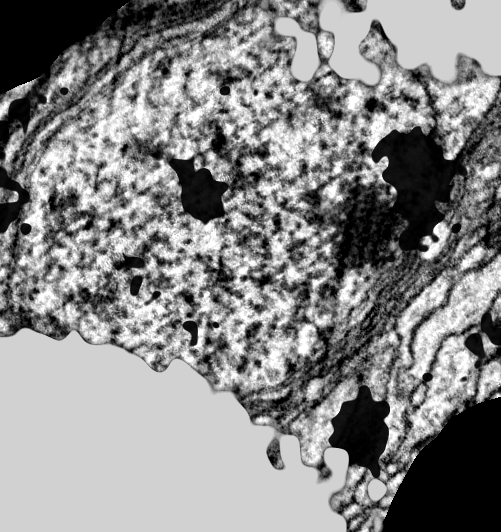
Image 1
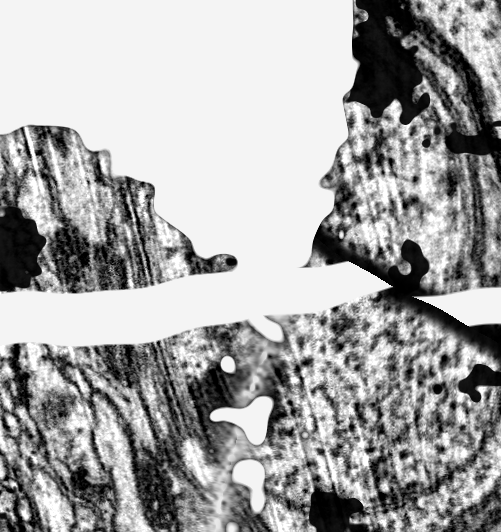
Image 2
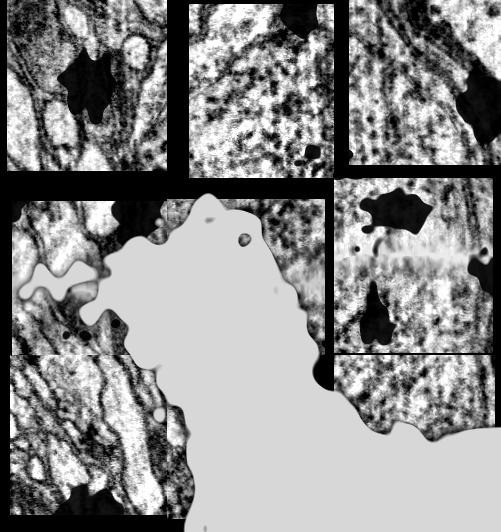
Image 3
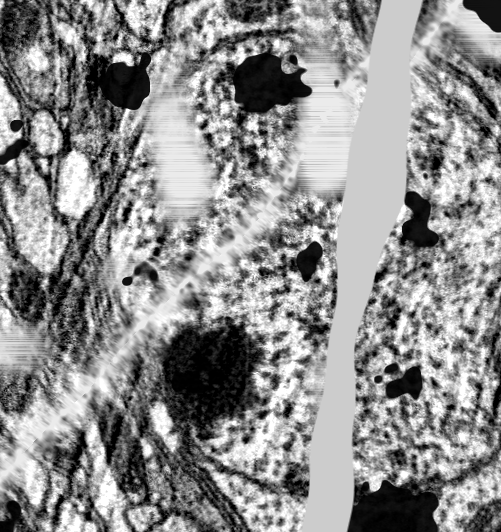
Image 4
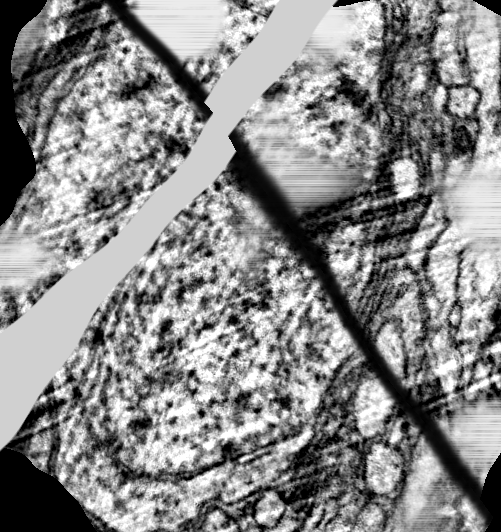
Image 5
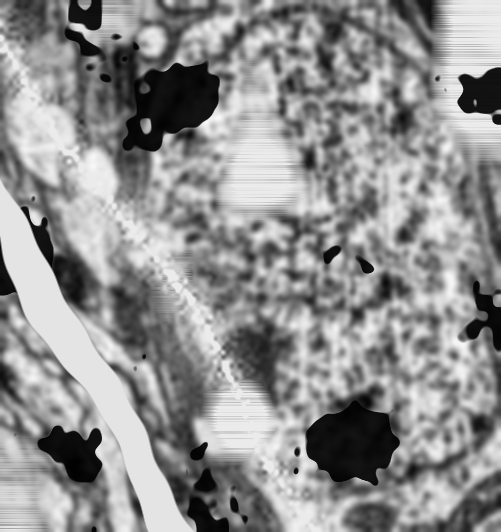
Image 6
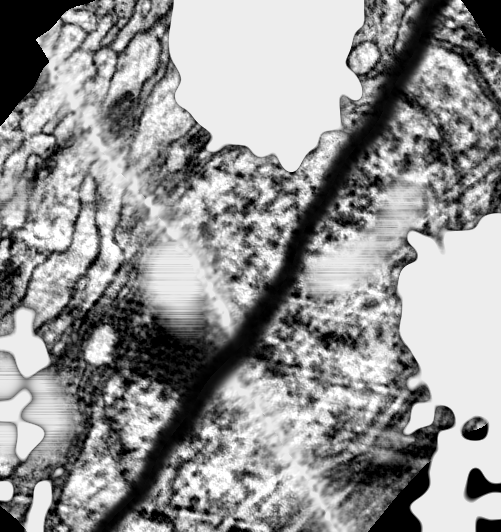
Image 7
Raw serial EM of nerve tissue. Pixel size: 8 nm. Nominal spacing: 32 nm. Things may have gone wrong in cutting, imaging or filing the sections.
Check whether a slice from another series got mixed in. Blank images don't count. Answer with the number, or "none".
none

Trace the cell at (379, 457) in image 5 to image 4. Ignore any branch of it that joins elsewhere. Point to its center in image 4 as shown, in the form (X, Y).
(46, 138)

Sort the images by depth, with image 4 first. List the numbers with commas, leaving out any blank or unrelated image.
4, 2, 3, 6, 7, 1, 5

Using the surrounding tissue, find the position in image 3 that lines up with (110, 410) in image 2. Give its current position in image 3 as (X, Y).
(117, 369)

